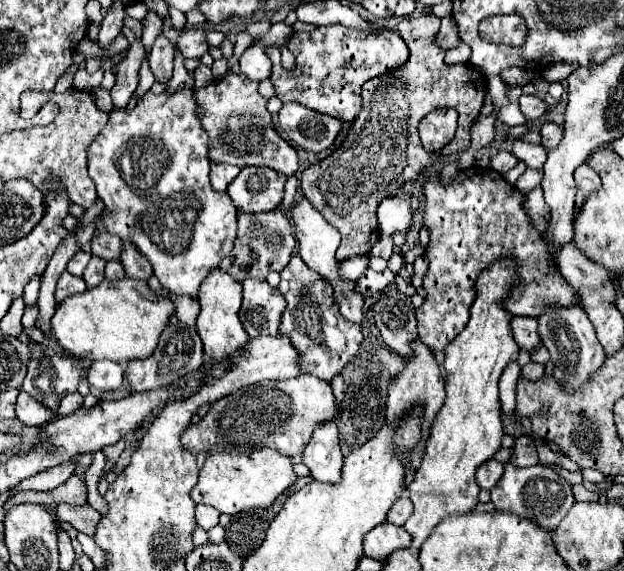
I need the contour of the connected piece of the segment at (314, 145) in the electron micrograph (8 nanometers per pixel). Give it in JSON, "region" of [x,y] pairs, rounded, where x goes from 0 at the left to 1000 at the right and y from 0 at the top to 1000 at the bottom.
{"region":[[[460,180],[447,194],[447,219],[466,250],[492,264],[514,268],[534,254],[540,233],[550,222],[550,212],[505,198],[486,184]]]}

